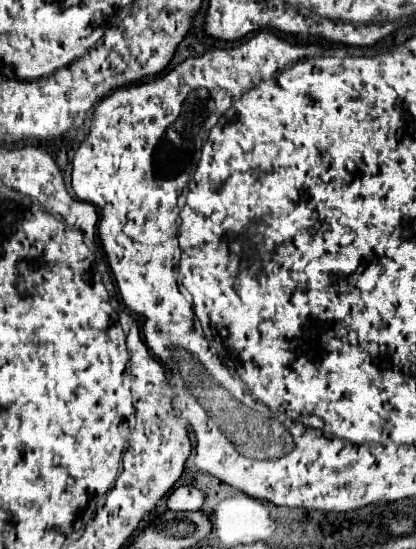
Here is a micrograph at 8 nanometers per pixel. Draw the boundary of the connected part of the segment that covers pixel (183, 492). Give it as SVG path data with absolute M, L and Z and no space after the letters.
M178 486L168 496L168 510L170 512L196 512L204 504L204 494L194 486Z

